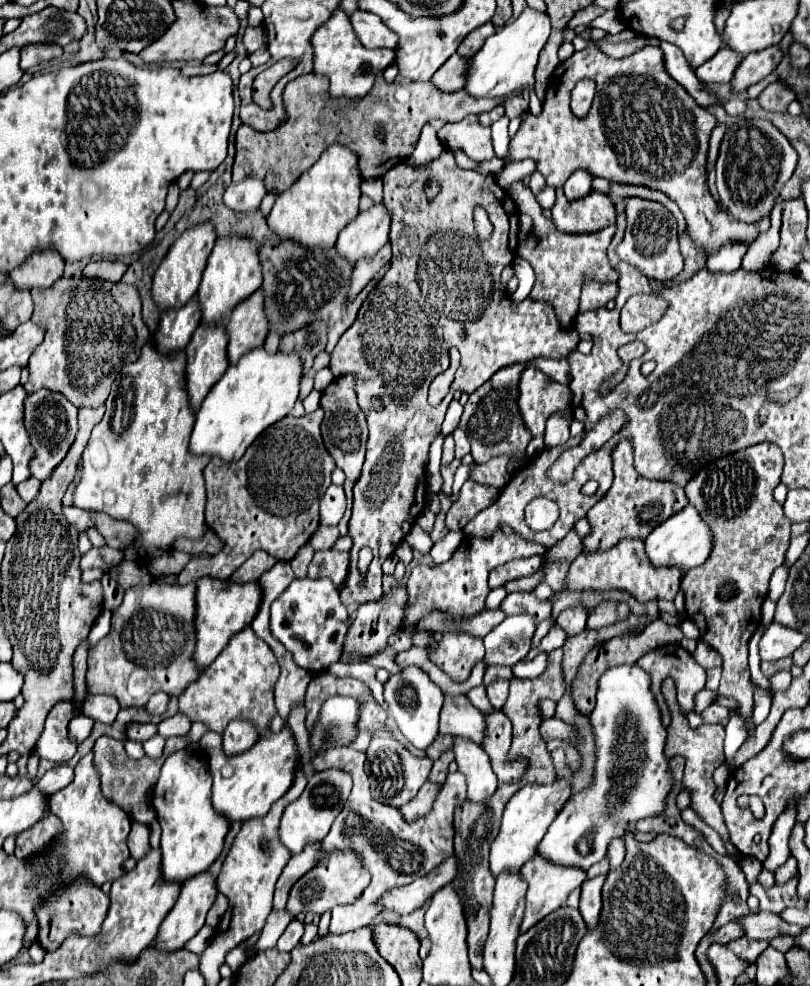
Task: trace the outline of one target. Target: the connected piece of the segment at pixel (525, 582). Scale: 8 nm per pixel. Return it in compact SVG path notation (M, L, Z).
M539 569L531 577L521 577L521 581L511 581L509 585L505 585L505 589L507 589L507 593L513 593L513 591L531 591L537 583L541 583L541 577L543 577L543 571Z

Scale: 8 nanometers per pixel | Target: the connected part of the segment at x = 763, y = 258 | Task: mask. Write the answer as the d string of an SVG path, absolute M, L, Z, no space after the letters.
M779 197L775 203L775 209L771 211L771 229L767 233L759 233L759 237L747 247L747 253L743 255L741 269L745 271L761 271L769 263L769 257L779 247L779 227L781 227L781 209L783 199Z

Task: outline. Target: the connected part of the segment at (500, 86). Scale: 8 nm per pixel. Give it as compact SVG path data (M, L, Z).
M527 7L515 21L503 25L497 33L493 33L485 41L485 45L469 59L465 69L463 91L477 99L483 97L501 99L511 95L519 87L528 87L531 95L529 109L533 111L533 115L539 115L543 109L543 102L538 99L534 90L535 67L537 67L537 57L549 39L549 33L551 33L549 15Z

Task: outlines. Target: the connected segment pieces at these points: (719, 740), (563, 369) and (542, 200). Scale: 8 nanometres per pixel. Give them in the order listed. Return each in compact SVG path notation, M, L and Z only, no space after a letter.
M665 679L663 681L663 697L667 701L667 707L671 711L671 723L667 727L667 741L664 749L664 753L668 758L675 755L683 755L687 759L685 763L685 775L683 775L683 787L691 793L691 807L697 811L697 815L709 825L713 827L721 839L725 841L725 849L727 849L727 855L737 859L739 853L737 853L737 847L733 847L733 843L729 841L729 833L727 833L727 827L723 823L723 815L721 815L721 809L719 809L719 803L713 799L713 791L715 791L715 783L711 779L713 771L725 761L725 753L723 753L723 739L725 739L725 729L723 725L701 725L697 729L691 729L687 719L685 719L685 713L677 707L677 699L675 699L675 685L673 685L673 679Z
M567 357L561 359L535 358L526 363L526 367L536 367L545 375L549 375L553 381L568 385L569 383L569 364Z
M545 187L539 195L537 195L537 201L543 209L551 209L553 203L555 203L555 189L553 187Z

